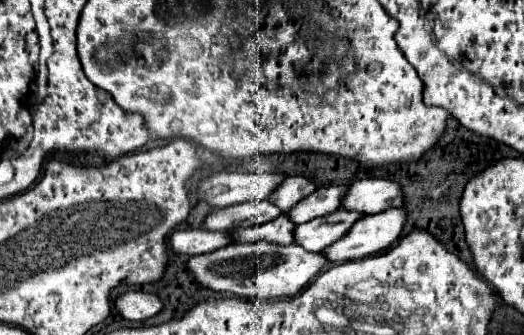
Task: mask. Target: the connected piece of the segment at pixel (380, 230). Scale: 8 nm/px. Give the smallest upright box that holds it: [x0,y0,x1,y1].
[322,208,406,262]

